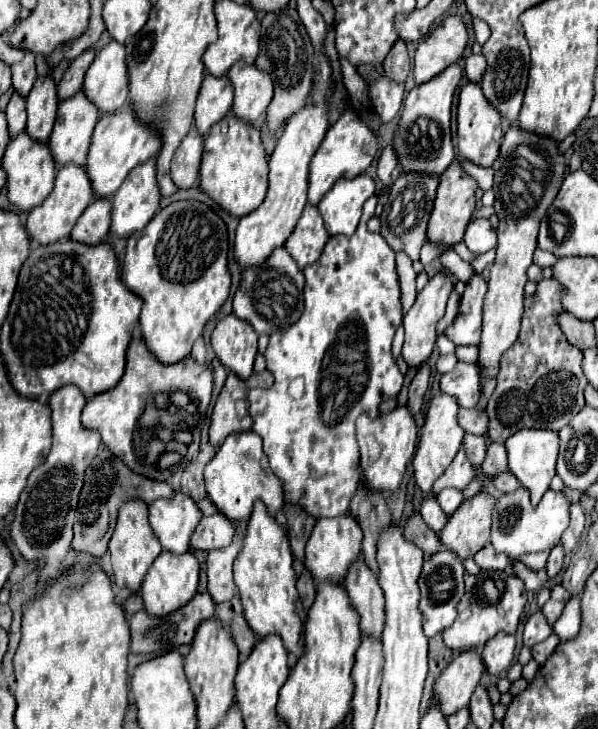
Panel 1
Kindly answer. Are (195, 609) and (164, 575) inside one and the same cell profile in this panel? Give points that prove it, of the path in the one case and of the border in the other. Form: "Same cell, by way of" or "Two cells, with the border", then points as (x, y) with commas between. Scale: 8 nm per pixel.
Two cells, with the border (144, 609), (146, 609), (146, 612), (151, 617), (166, 617), (172, 612), (182, 609), (197, 593)

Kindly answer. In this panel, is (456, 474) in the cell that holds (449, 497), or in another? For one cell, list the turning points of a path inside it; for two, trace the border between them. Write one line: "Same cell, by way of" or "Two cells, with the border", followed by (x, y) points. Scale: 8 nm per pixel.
Two cells, with the border (435, 496), (438, 495), (442, 490), (444, 490), (444, 488), (449, 487), (457, 488), (458, 490), (462, 491)

